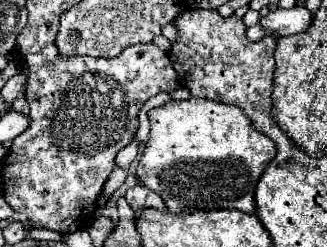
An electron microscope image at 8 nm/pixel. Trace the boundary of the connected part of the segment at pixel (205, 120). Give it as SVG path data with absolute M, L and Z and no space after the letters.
M188 99L188 101L170 101L166 105L154 107L148 111L150 135L144 147L144 155L138 165L138 179L148 189L156 191L166 207L174 213L182 209L238 209L244 213L254 213L254 189L268 167L276 157L276 143L258 131L242 109L234 105L224 105L208 99Z

